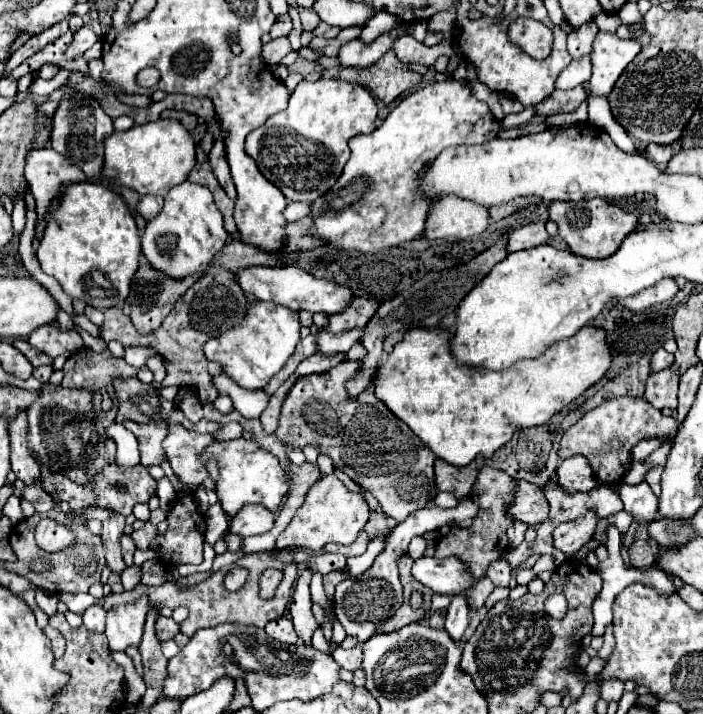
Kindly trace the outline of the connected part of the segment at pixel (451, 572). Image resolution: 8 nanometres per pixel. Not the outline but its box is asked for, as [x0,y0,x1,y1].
[412,556,476,596]

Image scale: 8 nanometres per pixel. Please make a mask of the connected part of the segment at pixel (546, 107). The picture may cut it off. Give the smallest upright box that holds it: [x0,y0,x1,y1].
[536,86,586,118]

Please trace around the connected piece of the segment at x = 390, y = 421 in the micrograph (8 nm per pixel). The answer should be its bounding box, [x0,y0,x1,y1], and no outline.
[274,360,436,522]

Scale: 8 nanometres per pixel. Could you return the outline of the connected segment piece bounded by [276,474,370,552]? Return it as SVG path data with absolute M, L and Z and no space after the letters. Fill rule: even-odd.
M334 474L322 476L320 482L316 482L308 494L304 496L304 504L296 510L290 526L280 534L276 540L276 548L286 546L300 546L304 550L322 550L326 544L352 544L358 536L358 532L364 528L368 520L368 504L360 494L350 492Z

